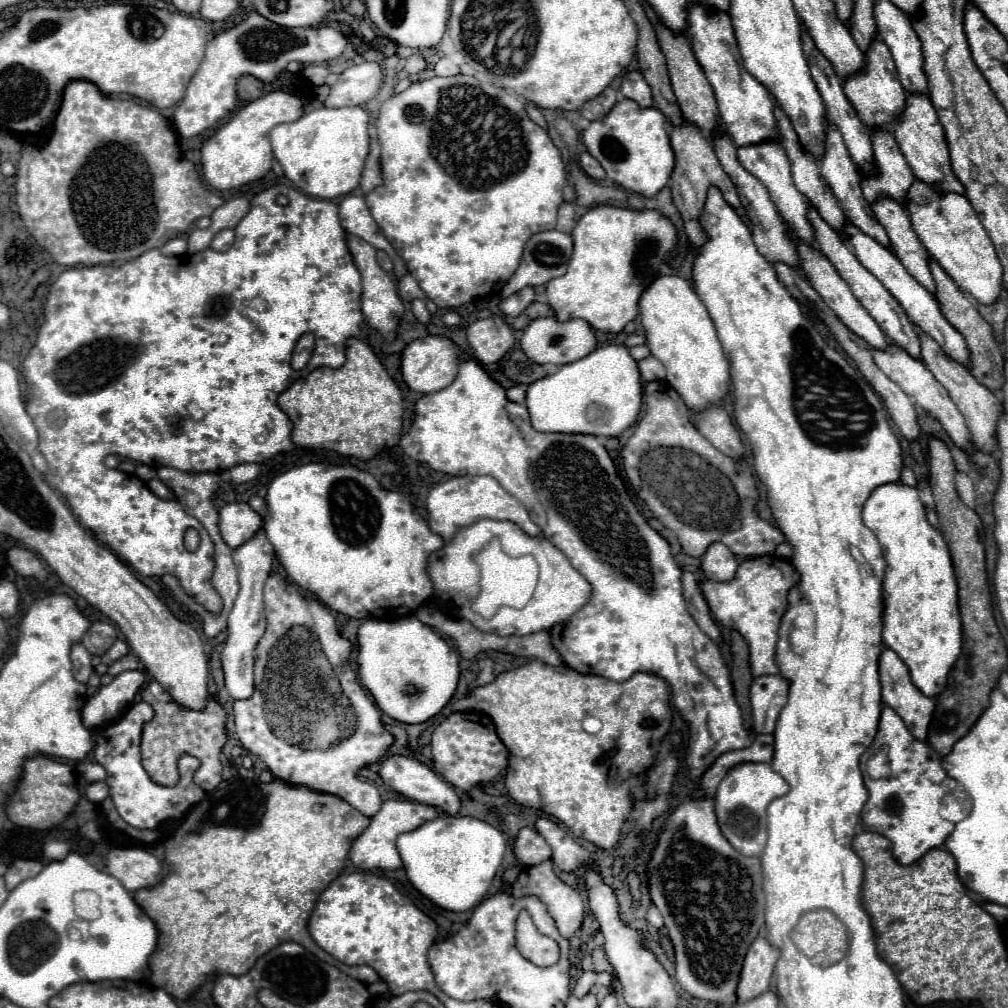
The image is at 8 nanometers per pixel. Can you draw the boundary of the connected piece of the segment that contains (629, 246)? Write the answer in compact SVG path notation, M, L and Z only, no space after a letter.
M597 205L577 221L571 237L575 241L575 249L569 259L567 273L547 283L547 299L549 307L555 311L555 319L569 321L579 317L585 319L595 331L621 333L623 327L637 317L639 295L655 279L655 275L659 273L659 265L671 259L673 247L677 243L677 229L657 211L633 211L617 209L611 205Z

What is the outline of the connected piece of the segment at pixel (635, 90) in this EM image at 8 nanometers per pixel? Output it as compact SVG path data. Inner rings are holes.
M629 71L623 77L621 83L621 93L627 99L633 99L635 103L639 103L639 107L653 107L654 100L651 87L647 85L647 81L643 79L643 75L639 71Z

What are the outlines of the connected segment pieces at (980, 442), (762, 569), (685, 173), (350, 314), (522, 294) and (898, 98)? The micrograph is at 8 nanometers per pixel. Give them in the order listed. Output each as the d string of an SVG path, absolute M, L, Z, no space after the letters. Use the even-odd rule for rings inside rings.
M919 331L919 341L921 341L921 361L927 365L927 369L935 375L935 379L949 391L949 397L953 399L953 403L959 407L961 415L965 417L965 423L971 431L971 441L977 449L981 449L983 453L993 453L997 449L997 439L995 439L995 425L997 425L997 417L1003 411L1001 401L985 387L981 385L965 365L961 365L959 361L951 359L949 355L945 355L941 351L941 347L923 331Z
M765 555L765 557L743 561L737 569L735 579L729 583L719 583L709 579L701 583L701 591L715 619L727 629L737 629L749 643L753 677L773 675L779 671L775 665L777 629L779 629L781 615L787 609L787 591L797 581L799 581L799 575L795 573L793 565L787 559L777 555Z
M687 119L681 125L673 125L671 127L671 147L673 147L675 155L675 167L669 184L670 188L673 189L673 203L675 203L675 207L679 209L681 217L683 217L683 225L685 225L685 231L689 235L690 243L693 243L693 247L697 249L701 243L707 241L707 237L701 231L701 227L697 225L697 220L704 208L707 187L717 185L721 189L725 201L731 207L735 207L735 209L741 205L739 203L739 195L737 195L737 189L735 189L731 177L719 165L711 141L707 139L707 135L697 125L689 123Z
M275 185L275 187L255 195L255 199L251 201L251 211L235 227L235 243L231 245L229 251L219 253L213 249L205 249L205 251L195 253L195 255L167 257L159 249L151 249L151 251L145 251L143 255L123 263L121 267L95 265L95 267L65 269L49 289L47 303L45 303L45 327L39 329L37 343L23 363L25 381L29 383L25 387L27 413L35 421L35 427L39 431L39 451L43 453L43 457L47 459L47 465L49 465L47 473L45 473L47 483L55 491L61 491L61 495L65 495L69 507L79 517L81 525L88 529L92 535L95 535L101 543L105 543L109 549L113 549L117 555L125 557L125 561L139 575L145 575L145 577L155 577L155 575L161 577L165 573L175 575L181 581L183 589L189 595L193 595L201 605L205 605L205 609L209 609L211 613L219 613L223 603L209 581L209 577L213 573L213 543L211 543L205 527L199 521L195 521L177 499L173 499L173 501L159 499L157 495L153 495L149 491L149 487L141 479L137 479L135 475L127 475L123 471L117 471L117 469L107 469L103 465L103 459L105 459L105 455L119 455L119 457L129 457L129 459L141 461L141 463L151 465L155 469L167 465L167 467L175 467L179 471L221 473L233 465L263 463L263 461L275 457L277 453L293 449L291 421L279 409L277 397L293 381L306 377L313 369L317 369L321 365L327 365L333 369L341 367L345 363L345 341L351 335L353 337L359 335L359 325L363 321L361 299L359 299L361 297L361 277L359 277L357 267L353 265L353 259L351 259L351 253L345 245L343 235L345 235L345 229L339 223L335 201L307 197L301 191L295 191L293 187ZM281 191L287 191L287 197L289 197L289 203L285 207L277 205L277 201L275 201L275 197ZM309 331L315 335L315 351L313 351L313 355L304 369L293 371L289 365L291 351L293 351L297 339ZM189 527L197 529L199 537L201 537L201 545L195 553L189 553L183 545L183 537L185 537Z
M525 287L523 291L517 291L509 297L505 297L501 303L499 303L499 309L503 315L509 315L509 317L517 317L521 315L535 299L535 293L533 293L533 287Z
M873 39L871 47L865 51L865 67L843 79L843 91L867 127L887 125L903 111L905 89L899 83L893 57L881 39Z

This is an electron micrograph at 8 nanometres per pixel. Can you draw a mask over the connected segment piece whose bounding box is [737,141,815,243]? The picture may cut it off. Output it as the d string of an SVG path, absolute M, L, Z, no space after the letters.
M763 141L763 143L755 143L755 145L745 145L745 147L739 147L739 149L737 149L737 157L739 157L741 165L743 165L751 175L755 175L755 177L767 187L767 191L769 191L769 195L771 195L771 201L775 203L779 215L781 215L783 221L791 227L791 231L793 231L803 243L815 243L811 223L807 221L809 203L807 203L805 195L801 195L801 193L797 191L797 187L793 185L789 159L787 159L787 155L785 155L783 145L781 145L779 141Z

